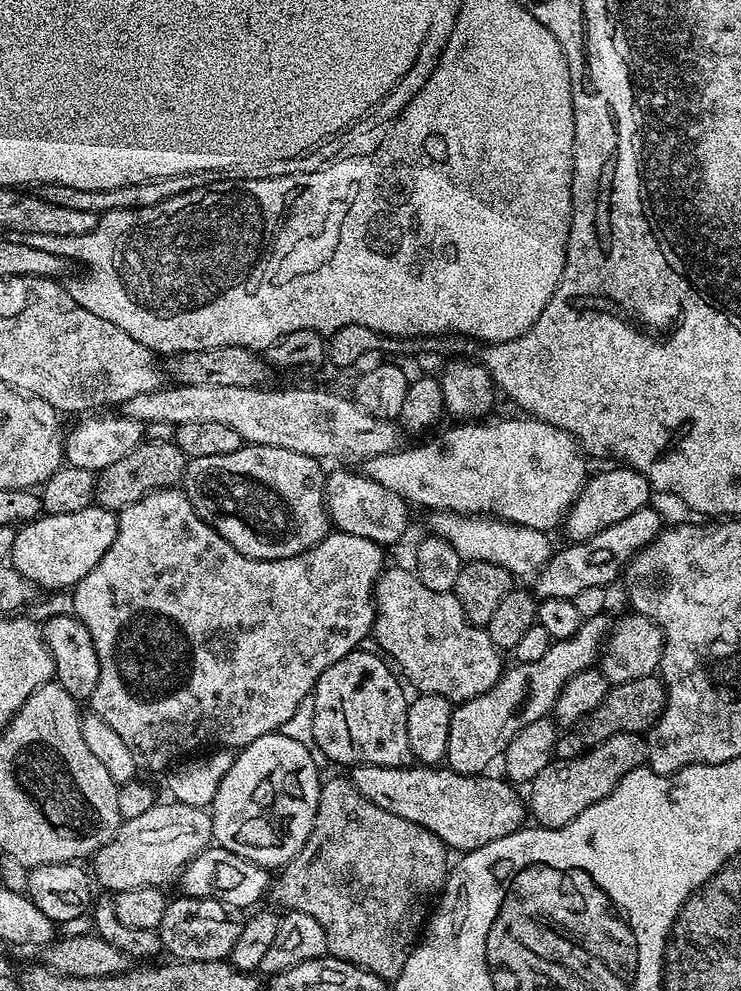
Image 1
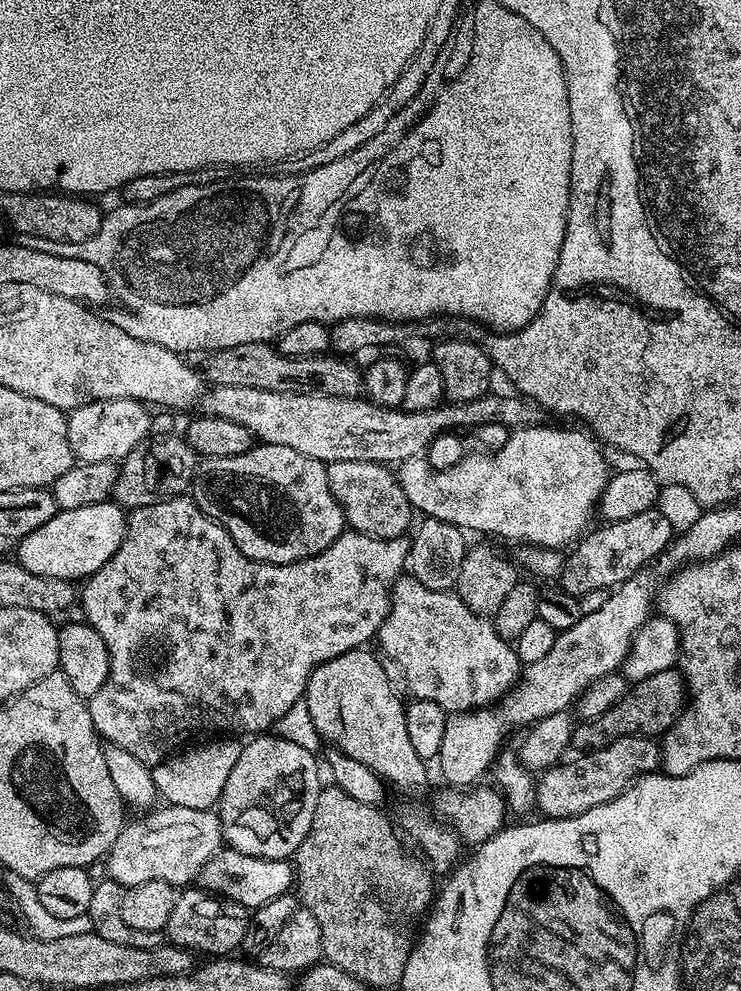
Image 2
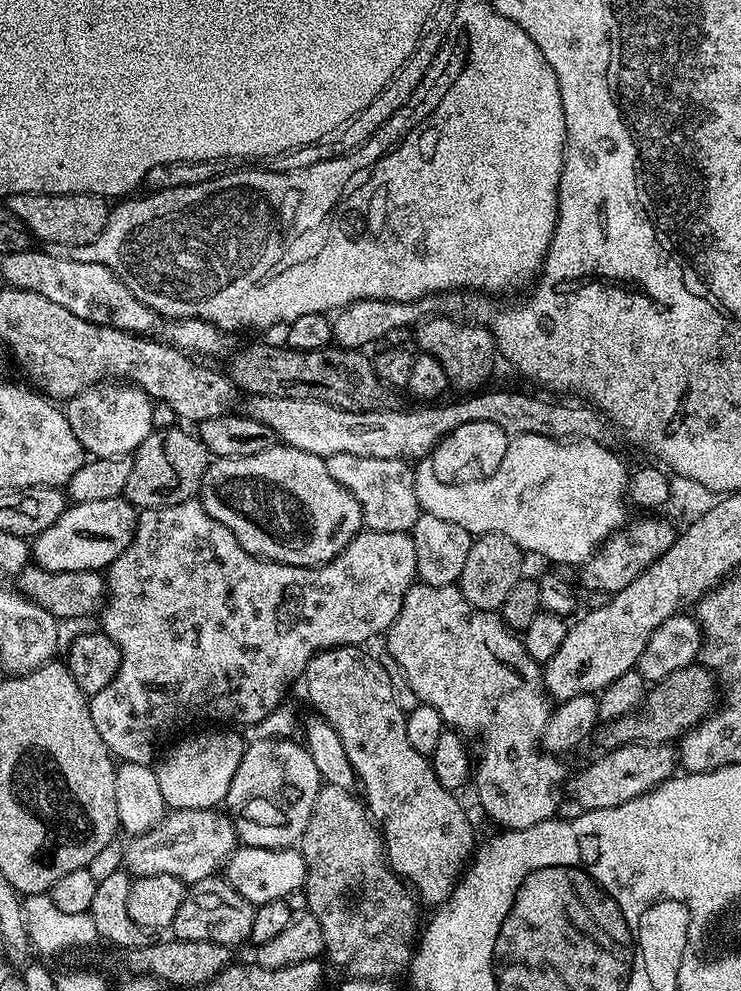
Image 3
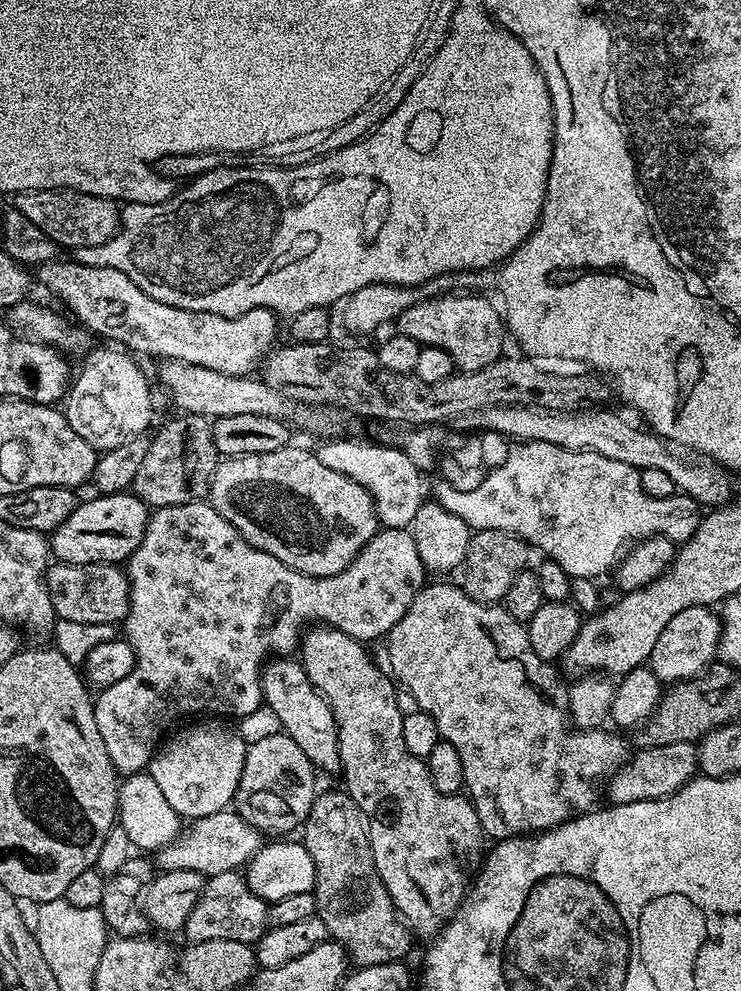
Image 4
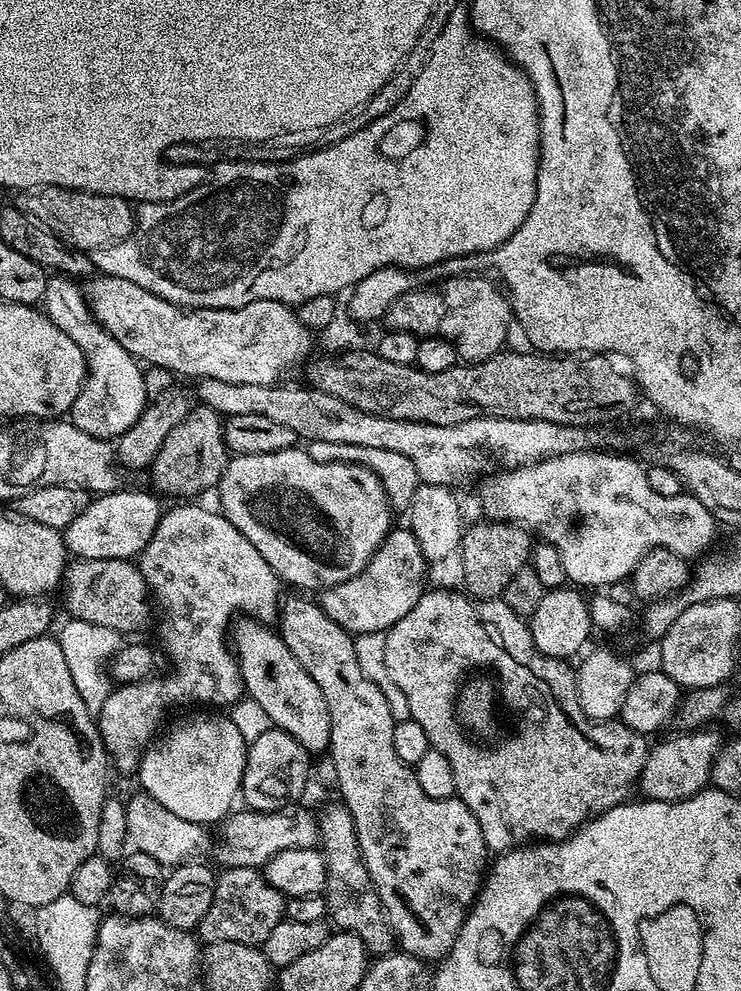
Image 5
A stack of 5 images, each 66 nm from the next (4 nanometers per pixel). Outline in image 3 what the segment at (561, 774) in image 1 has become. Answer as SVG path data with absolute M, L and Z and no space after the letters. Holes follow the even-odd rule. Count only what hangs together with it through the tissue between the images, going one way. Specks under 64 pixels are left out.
M627 744L617 748L609 748L597 760L592 760L581 772L571 773L567 781L567 791L572 791L572 796L584 810L606 810L610 806L622 806L642 794L651 792L662 782L672 779L678 772L678 752L672 744Z

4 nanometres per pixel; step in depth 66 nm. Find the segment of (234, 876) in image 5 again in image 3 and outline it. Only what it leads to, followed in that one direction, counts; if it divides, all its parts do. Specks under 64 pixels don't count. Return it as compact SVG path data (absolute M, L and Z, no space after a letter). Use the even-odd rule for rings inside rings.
M223 875L207 876L185 891L184 901L174 916L170 932L178 940L235 946L251 937L255 913L256 908L252 903L244 900L242 894L238 894L238 890L234 890L234 886L230 886Z

